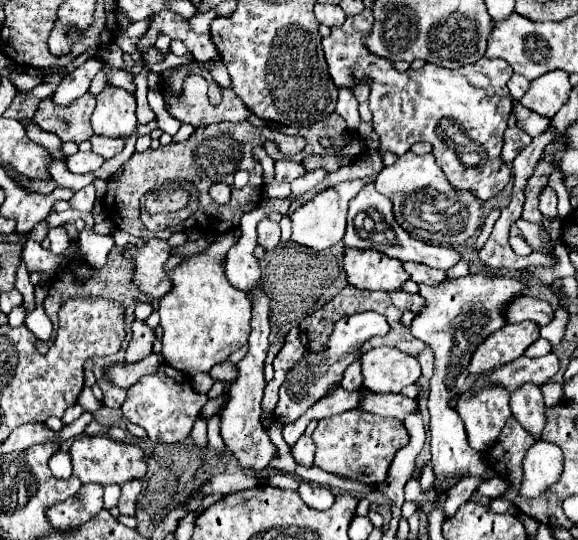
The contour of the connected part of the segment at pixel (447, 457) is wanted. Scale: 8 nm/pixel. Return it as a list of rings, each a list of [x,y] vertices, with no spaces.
[[[468,274],[458,280],[446,280],[440,286],[420,286],[420,294],[426,300],[422,314],[418,314],[410,332],[414,338],[420,338],[434,352],[434,376],[430,378],[428,410],[430,410],[430,436],[432,436],[432,462],[436,470],[436,482],[454,472],[468,472],[470,476],[484,474],[484,462],[480,454],[470,448],[464,422],[460,414],[450,406],[450,400],[460,396],[468,376],[468,364],[472,352],[484,342],[492,332],[500,330],[506,324],[508,304],[522,296],[528,288],[526,278],[518,276],[484,276]]]

